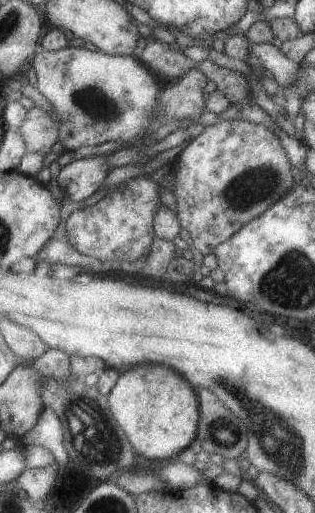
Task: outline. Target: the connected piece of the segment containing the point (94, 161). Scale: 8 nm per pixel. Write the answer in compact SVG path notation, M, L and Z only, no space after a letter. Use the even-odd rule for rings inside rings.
M94 156L70 162L60 170L56 180L64 196L80 202L102 187L109 171L108 156Z

